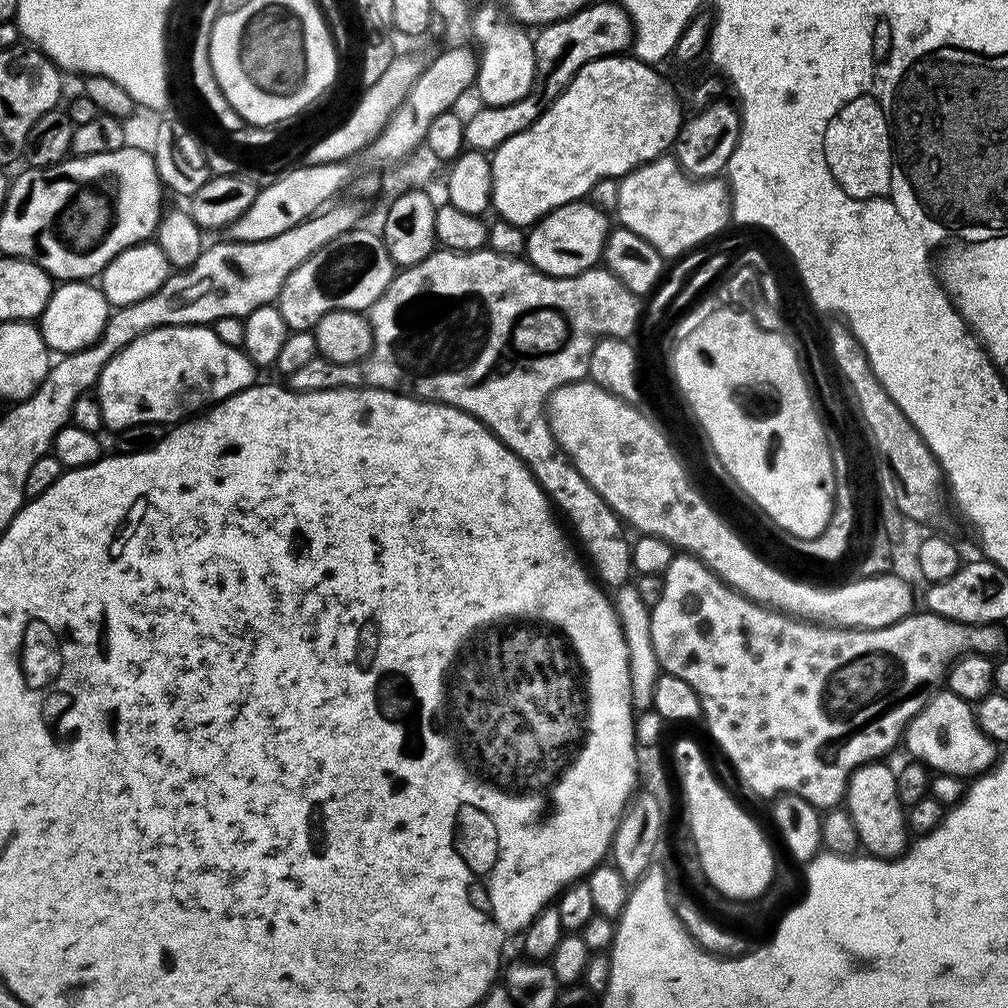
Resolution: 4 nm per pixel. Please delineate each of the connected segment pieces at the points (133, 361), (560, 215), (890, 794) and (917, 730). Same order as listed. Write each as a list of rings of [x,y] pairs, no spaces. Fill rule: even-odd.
[[[187,324],[181,328],[156,328],[126,345],[102,370],[98,399],[104,428],[132,428],[135,424],[175,425],[213,402],[229,400],[234,393],[253,387],[258,380],[256,371],[257,365],[246,351],[226,346],[211,327]]]
[[[591,202],[567,204],[554,210],[531,225],[527,233],[528,263],[547,276],[576,276],[588,268],[597,267],[604,255],[604,244],[610,231],[607,218],[606,212]]]
[[[884,762],[864,764],[848,777],[846,811],[856,827],[859,847],[867,855],[882,860],[904,855],[910,844],[906,808],[898,798],[896,772],[888,769]]]
[[[942,690],[912,719],[902,737],[913,761],[931,771],[947,776],[975,778],[993,767],[998,759],[998,746],[983,734],[971,703],[949,690]]]

